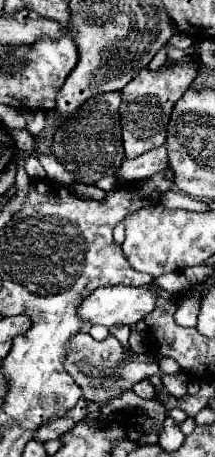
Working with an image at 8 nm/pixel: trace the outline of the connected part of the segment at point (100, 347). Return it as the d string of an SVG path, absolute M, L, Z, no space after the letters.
M85 332L75 334L67 342L67 356L63 366L67 374L75 380L75 384L83 390L83 398L99 406L121 396L125 390L131 390L137 382L153 374L161 376L157 362L149 354L125 354L123 346L115 336L107 336L105 340L97 342L91 338L91 334L85 334Z

